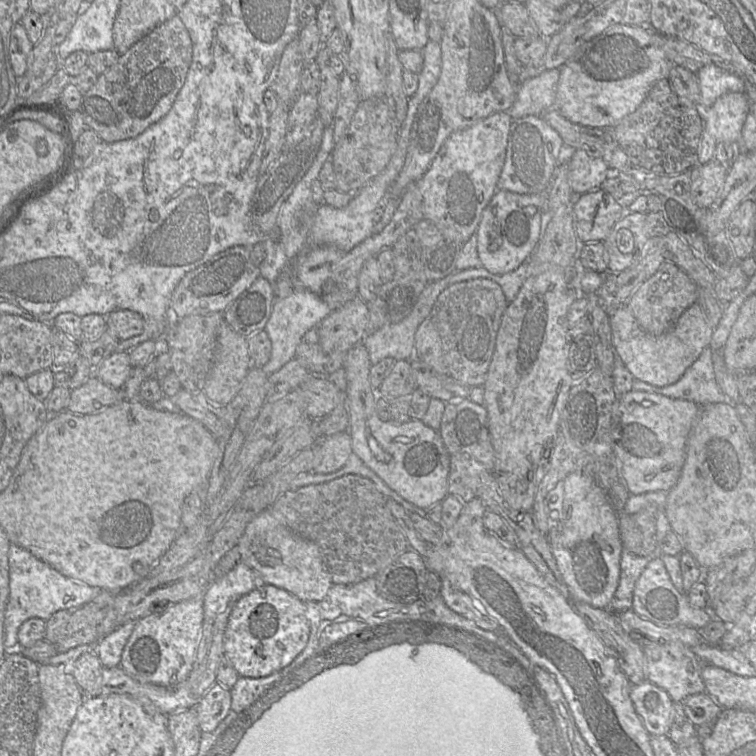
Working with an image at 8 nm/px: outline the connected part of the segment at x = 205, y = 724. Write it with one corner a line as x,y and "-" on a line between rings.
215,683
196,706
195,712
202,733
213,731
231,709
231,689

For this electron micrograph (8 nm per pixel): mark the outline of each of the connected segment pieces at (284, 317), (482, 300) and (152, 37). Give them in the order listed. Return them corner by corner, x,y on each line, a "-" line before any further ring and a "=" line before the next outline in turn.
297,287
294,293
285,298
275,298
271,315
264,328
271,340
272,350
269,361
261,367
263,371
270,375
294,359
296,348
305,333
318,326
330,312
327,303
304,287
=
477,278
454,283
438,296
429,315
439,334
448,375
458,383
468,386
484,385
496,345
501,317
508,306
501,287
489,279
=
176,14
151,30
127,52
120,55
113,67
99,75
92,89
83,93
79,111
83,114
86,124
107,143
139,136
160,121
170,110
187,80
193,55
194,43
190,33
181,17

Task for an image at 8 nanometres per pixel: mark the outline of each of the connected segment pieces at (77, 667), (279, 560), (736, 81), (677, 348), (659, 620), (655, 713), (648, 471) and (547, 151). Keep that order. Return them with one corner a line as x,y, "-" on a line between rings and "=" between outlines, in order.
96,645
94,652
84,653
75,661
72,673
86,697
100,696
103,665
96,654
=
270,508
260,512
247,524
243,535
234,548
237,548
240,553
241,562
248,565
262,583
284,589
304,603
321,601
333,584
319,547
314,542
290,530
272,514
=
714,64
700,68
696,74
700,86
700,103
702,111
706,111
725,93
745,93
744,79
=
697,301
681,314
671,330
659,336
642,330
626,305
611,314
610,324
613,346
628,370
636,379
657,387
677,382
703,349
709,347
714,332
=
661,557
651,560
636,581
633,590
632,609
639,616
657,625
683,625
697,630
706,626
714,618
709,609
691,606
687,593
679,592
675,588
=
648,680
633,684
630,698
645,729
651,736
668,736
673,721
673,704
669,694
=
631,390
616,401
611,420
612,444
630,494
671,490
686,459
689,433
700,406
654,392
=
541,116
512,119
505,162
496,184
497,190
517,194
537,194
548,190
549,193
562,144
560,135

